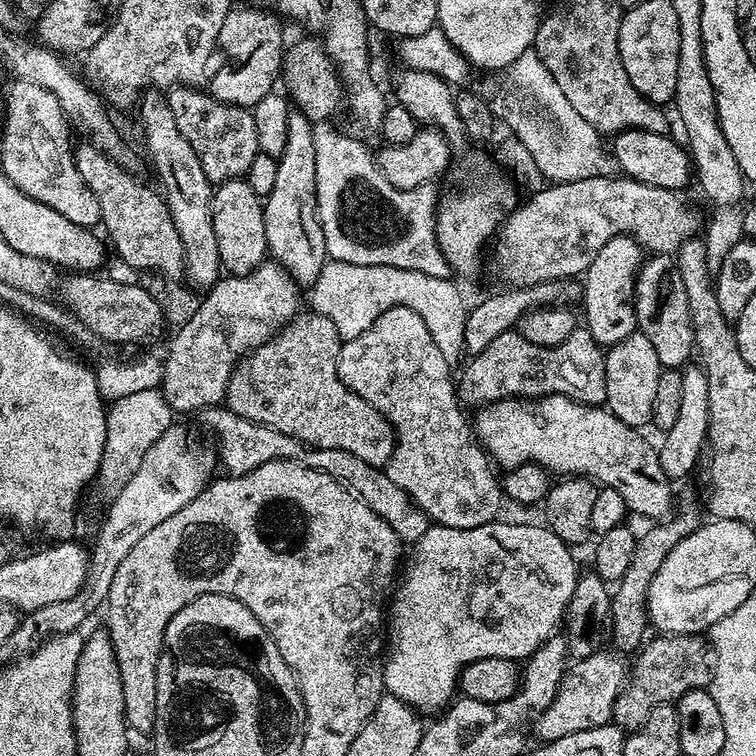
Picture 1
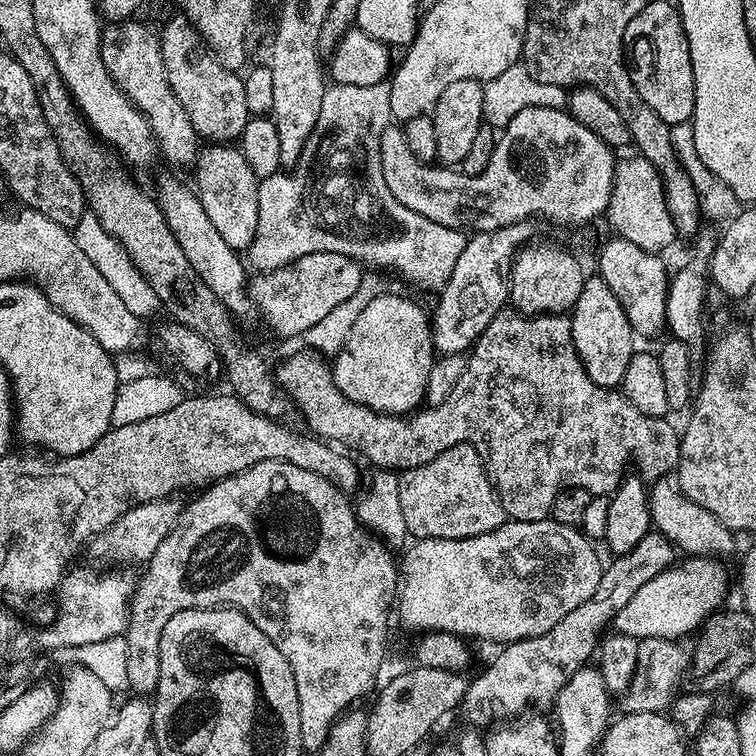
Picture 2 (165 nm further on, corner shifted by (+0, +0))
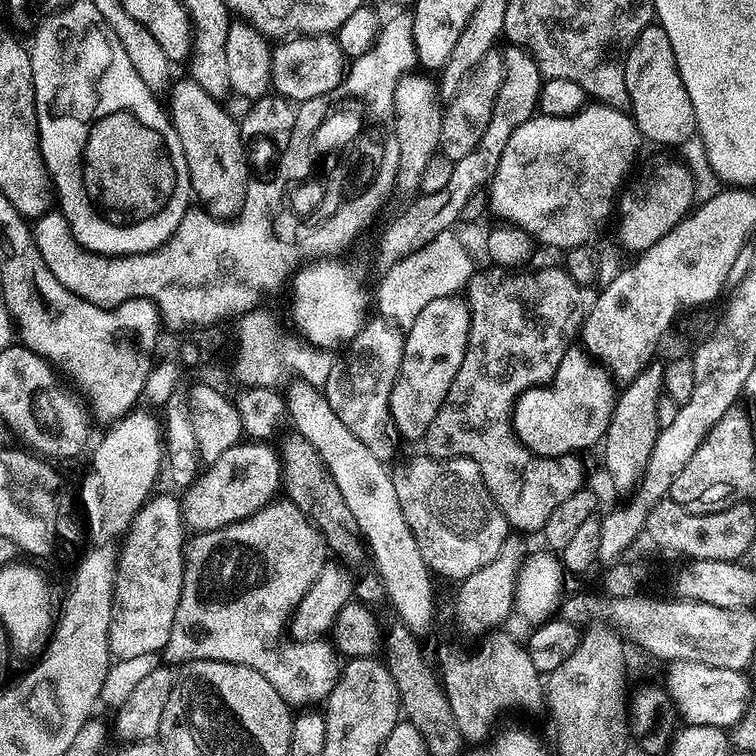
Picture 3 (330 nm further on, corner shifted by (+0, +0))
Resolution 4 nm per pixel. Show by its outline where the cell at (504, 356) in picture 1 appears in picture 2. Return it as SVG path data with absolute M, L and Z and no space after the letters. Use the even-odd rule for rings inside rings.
M505 310L499 312L496 317L488 323L486 330L476 339L476 343L470 348L466 356L466 363L462 370L462 378L450 390L446 402L442 402L436 408L425 407L423 410L416 410L407 418L401 418L399 415L383 415L375 412L374 409L366 407L364 404L355 404L350 402L334 382L332 377L332 364L329 363L323 355L317 351L305 350L306 352L296 352L289 360L284 360L280 364L280 369L275 369L274 375L276 383L280 386L280 391L288 397L289 401L298 411L304 415L304 420L308 423L307 431L311 435L331 442L336 446L343 446L353 453L361 452L366 459L377 469L407 470L426 466L426 462L434 462L438 454L442 454L448 448L456 444L469 444L478 450L478 454L484 463L486 474L490 478L492 488L498 494L502 502L502 510L505 517L510 520L521 520L522 522L534 522L535 520L546 520L552 515L554 498L567 488L584 488L590 495L608 496L615 492L617 484L620 483L625 475L624 463L633 456L640 463L639 471L642 473L645 481L652 482L665 479L669 474L675 473L676 467L672 465L672 448L680 448L681 433L678 428L671 424L671 419L663 416L647 416L633 406L627 398L624 397L623 391L603 388L594 383L590 374L586 374L584 364L580 360L580 355L576 352L574 338L572 337L572 317L568 314L549 314L547 316L524 316L521 312L515 310Z

